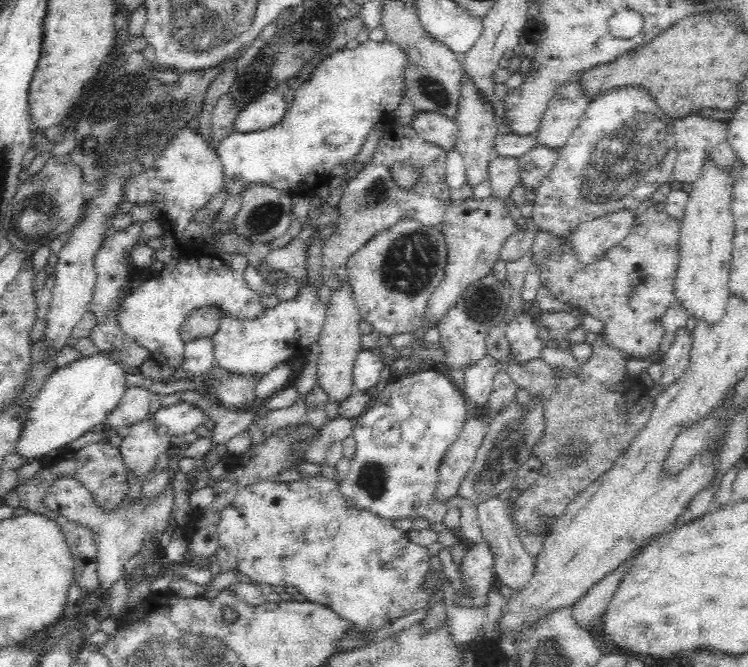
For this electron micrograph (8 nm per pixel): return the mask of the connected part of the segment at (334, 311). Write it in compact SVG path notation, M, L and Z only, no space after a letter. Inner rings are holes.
M348 284L331 292L330 304L327 306L326 320L319 339L321 352L316 362L317 383L327 395L327 405L332 417L339 416L334 412L355 394L353 372L357 356L364 350L360 343L359 328L362 325L354 300L350 295Z

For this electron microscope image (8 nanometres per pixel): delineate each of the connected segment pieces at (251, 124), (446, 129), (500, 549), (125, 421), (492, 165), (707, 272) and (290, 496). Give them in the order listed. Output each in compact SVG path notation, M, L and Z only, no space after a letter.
M276 89L265 92L239 112L236 132L256 132L275 127L284 120L288 107L284 95Z
M417 113L412 127L422 140L440 147L444 153L455 149L459 128L452 119L436 113Z
M486 496L476 500L477 522L482 528L482 535L490 551L492 551L493 571L498 582L510 586L514 590L522 588L532 576L532 556L524 550L517 534L514 532L513 523L508 518L506 500L498 496Z
M132 387L125 391L120 403L104 419L104 431L111 428L120 428L120 426L132 426L146 419L149 405L150 394L148 391Z
M491 157L486 164L486 180L490 182L490 192L494 199L508 202L510 192L520 182L517 159L510 157Z
M712 165L704 167L701 177L691 184L692 191L684 211L684 218L680 221L681 229L679 262L677 274L674 280L674 301L686 312L688 319L696 320L698 324L704 324L709 328L716 328L716 324L724 317L727 310L728 301L731 298L729 287L729 269L732 249L732 217L728 211L730 204L730 180L732 175L728 174L728 169L716 169Z
M306 476L303 481L291 481L289 483L279 483L268 479L267 481L251 484L241 488L234 496L234 500L221 510L221 515L217 524L219 547L224 549L227 554L235 554L237 558L237 571L242 572L244 576L249 576L255 584L268 583L271 585L295 586L300 594L306 596L306 600L311 603L320 604L348 623L347 634L352 634L352 638L362 640L366 636L376 636L376 632L384 630L390 626L394 620L404 618L416 610L422 610L428 606L430 596L433 591L429 588L430 571L428 565L430 556L427 553L426 546L420 546L410 541L407 533L394 527L393 520L384 519L369 510L356 509L348 504L342 491L339 489L339 483L326 477Z

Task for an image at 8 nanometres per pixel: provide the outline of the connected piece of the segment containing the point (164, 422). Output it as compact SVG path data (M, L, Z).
M186 402L160 407L154 417L154 424L165 429L168 436L177 436L194 432L204 426L208 416L205 410Z

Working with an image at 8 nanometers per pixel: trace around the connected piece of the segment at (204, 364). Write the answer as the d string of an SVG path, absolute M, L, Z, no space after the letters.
M202 339L184 345L182 360L178 366L172 367L173 380L192 380L210 372L214 366L212 343L210 339Z

